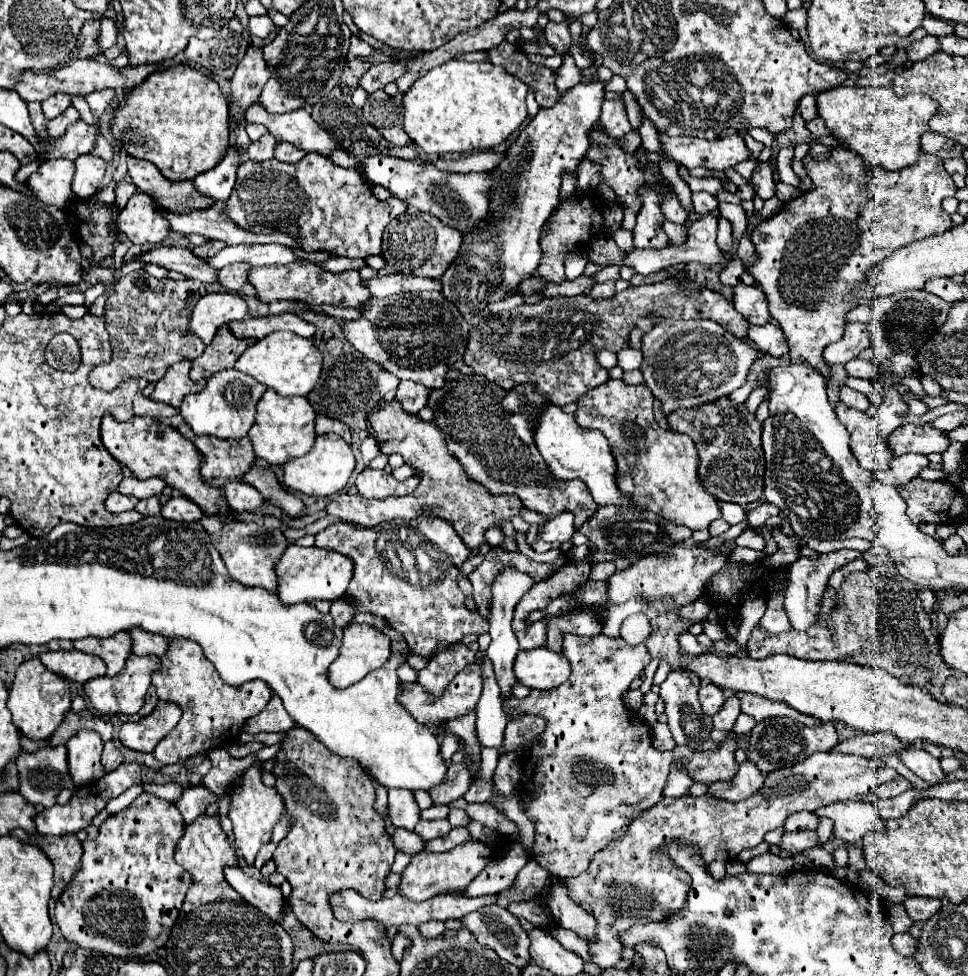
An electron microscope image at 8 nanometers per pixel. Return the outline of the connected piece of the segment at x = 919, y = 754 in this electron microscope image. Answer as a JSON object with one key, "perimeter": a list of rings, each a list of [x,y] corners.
{"perimeter":[[[908,746],[904,750],[898,750],[896,756],[904,762],[906,768],[910,768],[916,776],[920,776],[930,784],[940,784],[946,780],[944,772],[940,770],[940,760],[932,758],[924,748]]]}

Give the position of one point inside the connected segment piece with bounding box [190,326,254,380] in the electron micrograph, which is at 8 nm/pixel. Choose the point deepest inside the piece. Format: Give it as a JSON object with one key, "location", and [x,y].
{"location":[225,349]}

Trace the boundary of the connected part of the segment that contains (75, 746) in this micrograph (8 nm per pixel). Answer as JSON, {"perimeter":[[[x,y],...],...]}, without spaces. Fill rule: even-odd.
{"perimeter":[[[78,732],[74,738],[68,740],[68,766],[72,780],[78,786],[90,784],[94,780],[102,778],[102,764],[100,764],[100,754],[102,754],[102,738],[98,732]]]}

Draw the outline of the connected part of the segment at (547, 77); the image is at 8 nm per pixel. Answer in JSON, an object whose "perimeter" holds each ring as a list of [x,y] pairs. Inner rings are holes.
{"perimeter":[[[504,40],[502,44],[498,44],[498,48],[492,48],[486,54],[488,62],[502,66],[506,72],[514,74],[518,80],[530,86],[536,94],[536,102],[540,108],[548,108],[558,100],[560,94],[554,84],[554,72],[546,66],[536,66],[534,62],[530,62],[520,46]]]}

